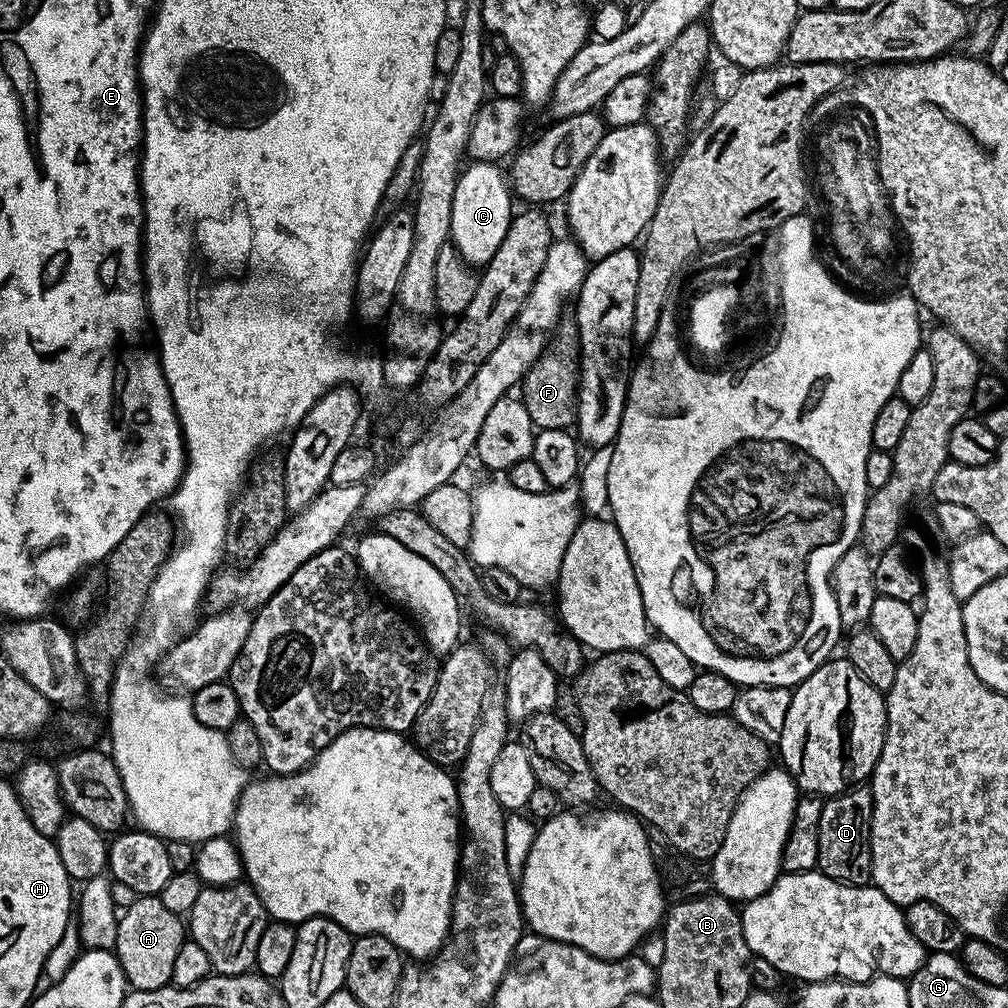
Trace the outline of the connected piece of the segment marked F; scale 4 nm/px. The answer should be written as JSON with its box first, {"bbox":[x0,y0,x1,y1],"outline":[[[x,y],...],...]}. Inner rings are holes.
{"bbox":[522,315,580,429],"outline":[[[561,315],[552,329],[548,344],[522,381],[522,399],[532,419],[533,429],[571,429],[576,423],[576,399],[580,385],[580,331],[575,315]]]}

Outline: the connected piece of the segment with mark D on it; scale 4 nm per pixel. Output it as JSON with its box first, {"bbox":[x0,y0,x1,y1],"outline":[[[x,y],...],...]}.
{"bbox":[816,786,872,888],"outline":[[[868,786],[849,788],[848,791],[825,799],[822,818],[818,818],[818,858],[816,868],[826,878],[839,884],[853,884],[859,888],[872,884],[872,789]]]}

